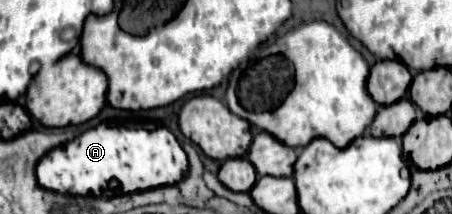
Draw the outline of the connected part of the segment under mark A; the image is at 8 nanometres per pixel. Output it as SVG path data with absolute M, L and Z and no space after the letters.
M101 122L95 128L89 128L81 136L73 138L71 142L57 146L51 152L47 152L37 164L37 180L43 188L53 190L53 192L109 198L115 194L121 196L121 194L141 192L141 190L159 188L159 186L167 186L167 184L177 184L187 174L187 168L189 168L187 154L183 152L183 148L179 146L179 142L171 134L171 130L167 130L165 126L155 124L153 128L147 128L145 124L141 124L141 126L137 126L137 124L119 126L119 124Z

